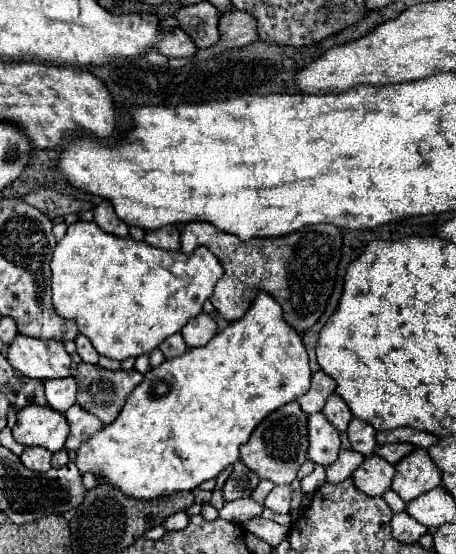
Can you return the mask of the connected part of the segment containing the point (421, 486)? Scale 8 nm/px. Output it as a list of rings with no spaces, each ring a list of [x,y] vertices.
[[[416,450],[410,456],[404,456],[396,464],[396,474],[392,480],[392,490],[404,500],[410,502],[416,496],[440,486],[440,470],[432,462],[426,450]]]

